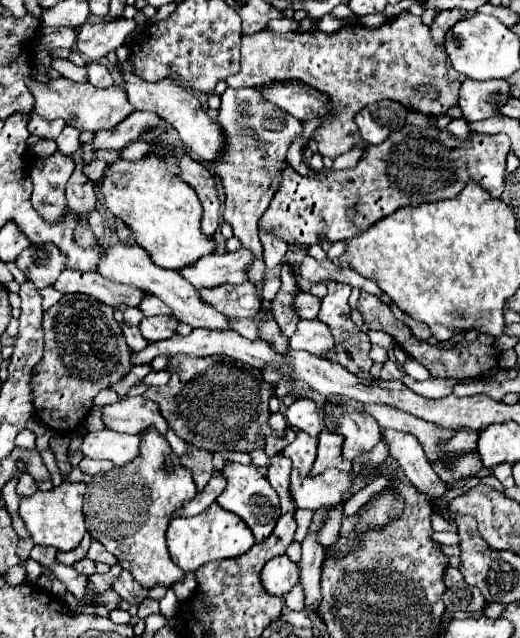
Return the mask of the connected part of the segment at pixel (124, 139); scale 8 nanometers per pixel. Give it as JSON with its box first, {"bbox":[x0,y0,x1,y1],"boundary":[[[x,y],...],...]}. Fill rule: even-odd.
{"bbox":[80,111,162,165],"boundary":[[[134,111],[122,123],[118,123],[118,127],[108,129],[108,131],[96,131],[94,141],[80,147],[84,165],[92,163],[94,151],[98,151],[98,149],[122,151],[126,145],[136,141],[144,131],[154,129],[158,123],[162,123],[162,119],[158,119],[158,115],[150,115],[148,111]]]}

